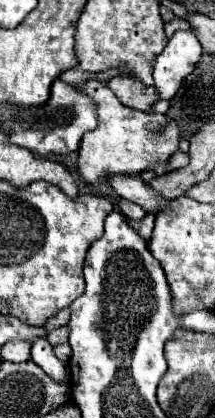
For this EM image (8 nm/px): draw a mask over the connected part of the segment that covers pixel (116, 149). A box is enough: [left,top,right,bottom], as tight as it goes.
[78,80,178,184]

